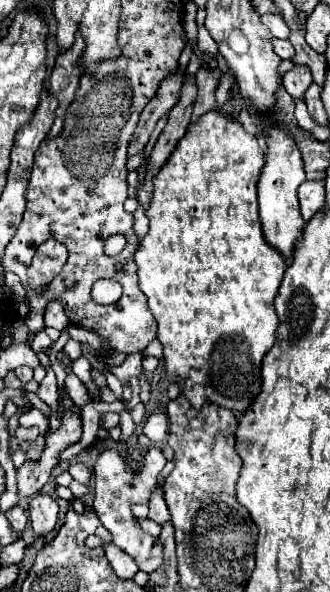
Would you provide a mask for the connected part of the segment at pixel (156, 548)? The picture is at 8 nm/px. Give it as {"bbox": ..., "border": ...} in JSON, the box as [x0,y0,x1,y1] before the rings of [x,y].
{"bbox":[92,447,166,573],"border":[[[150,447],[144,453],[144,461],[138,467],[128,465],[116,449],[106,449],[94,465],[94,503],[92,507],[98,519],[102,521],[102,525],[112,533],[114,545],[118,545],[124,553],[128,553],[136,561],[138,569],[146,573],[152,573],[156,571],[156,567],[160,567],[164,547],[158,537],[148,535],[140,529],[140,525],[136,523],[132,515],[132,505],[150,501],[150,493],[156,489],[158,473],[164,469],[164,465],[166,465],[166,459],[158,447]]]}

